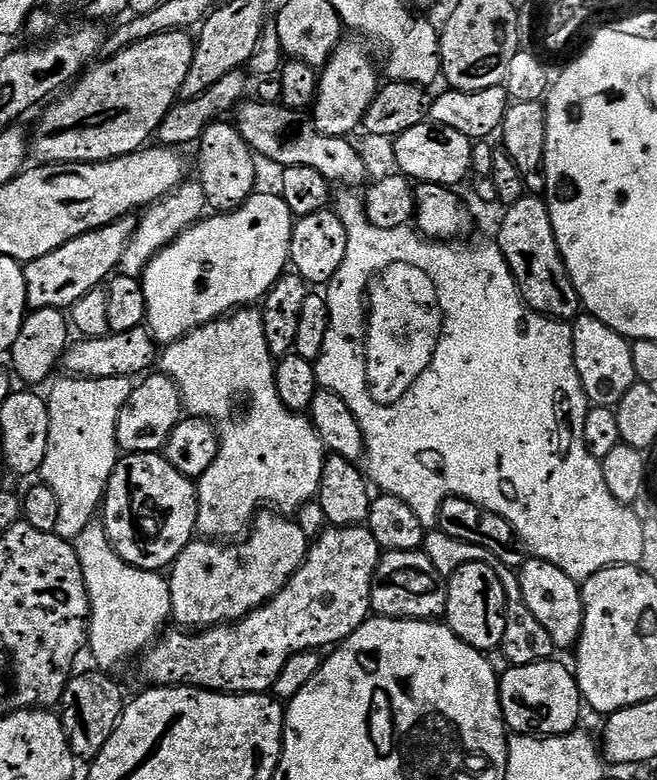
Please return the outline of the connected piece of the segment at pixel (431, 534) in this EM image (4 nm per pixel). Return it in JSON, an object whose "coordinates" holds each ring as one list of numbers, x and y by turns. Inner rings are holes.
{"coordinates":[[439,530,429,531,425,535,422,551,426,554,426,558,430,558,430,562,434,562,437,565,442,560,440,552,456,552,456,560,461,564,486,563,492,565,499,581,502,582,502,589,505,591,507,600,507,608,505,610,506,628,499,648,502,650,502,654,506,654,506,658,510,658,513,666,530,666,534,662,550,660,557,655,558,650,554,646,554,638,550,638,550,633,542,627,542,622,538,622,538,618,534,618,534,614,530,614,530,609,527,608,526,602,522,602,520,578,513,569,507,568,502,562,493,560,492,555,482,546,474,546,470,542,462,542,459,538,450,538,450,534]]}

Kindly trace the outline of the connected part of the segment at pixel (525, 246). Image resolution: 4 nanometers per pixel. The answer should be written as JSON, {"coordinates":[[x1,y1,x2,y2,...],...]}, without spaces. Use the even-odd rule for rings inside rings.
{"coordinates":[[524,194,505,207,503,212,504,217,500,220,494,243,506,258,506,266,510,266,524,301,538,314,552,320,575,320,582,312,580,295,566,270,562,250,558,250,558,238,554,238,547,199,536,194]]}

